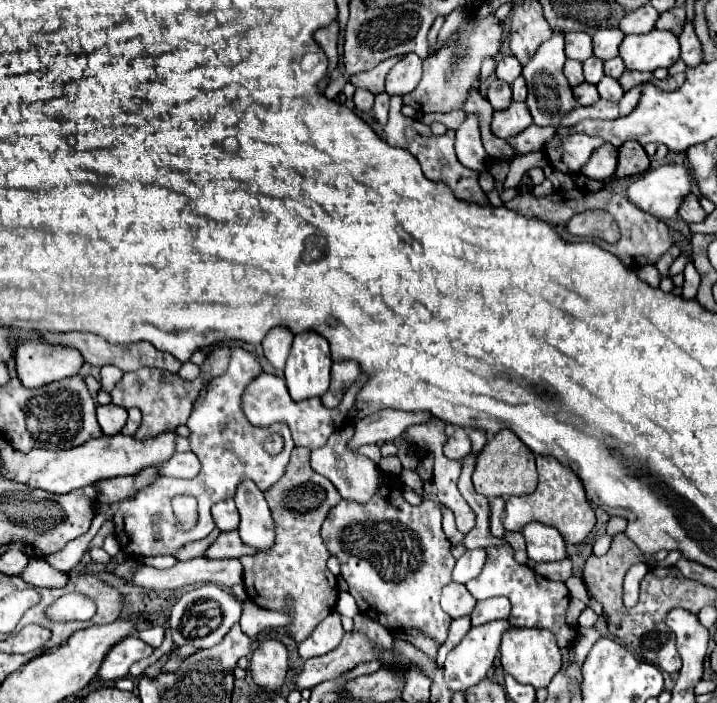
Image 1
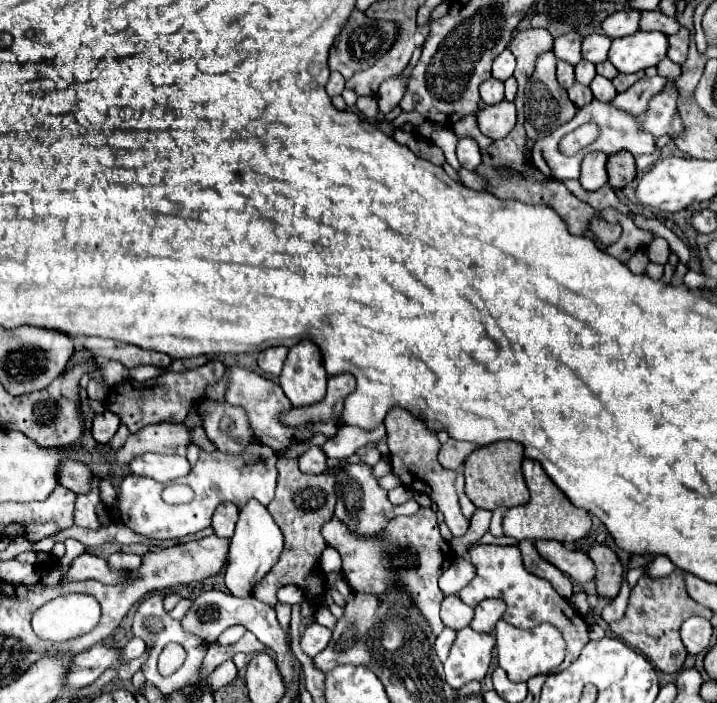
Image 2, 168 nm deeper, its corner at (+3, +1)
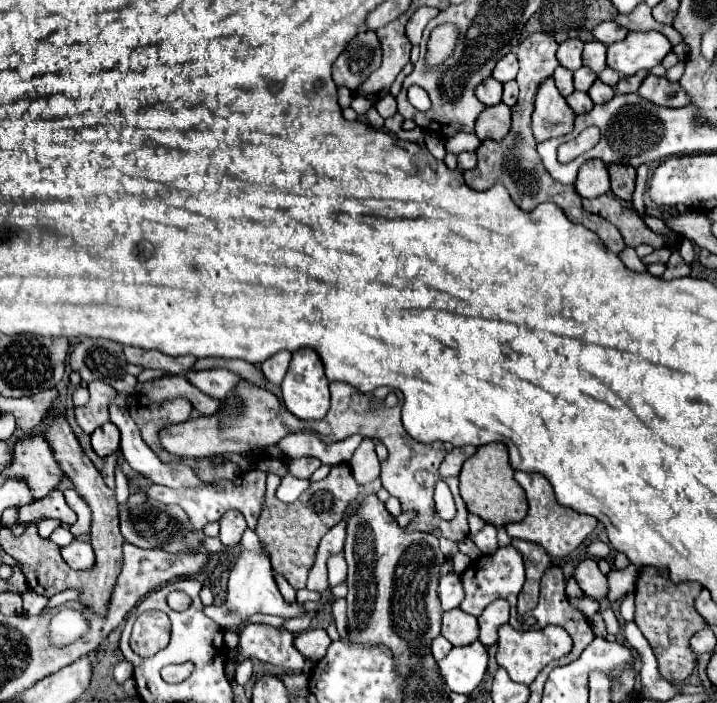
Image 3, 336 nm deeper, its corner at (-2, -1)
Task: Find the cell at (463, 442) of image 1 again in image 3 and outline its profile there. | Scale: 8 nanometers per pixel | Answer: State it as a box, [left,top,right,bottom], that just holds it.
[439,445,477,479]

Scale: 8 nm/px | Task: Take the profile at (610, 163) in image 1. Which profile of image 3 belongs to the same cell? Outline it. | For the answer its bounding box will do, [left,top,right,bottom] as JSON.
[575,159,609,199]

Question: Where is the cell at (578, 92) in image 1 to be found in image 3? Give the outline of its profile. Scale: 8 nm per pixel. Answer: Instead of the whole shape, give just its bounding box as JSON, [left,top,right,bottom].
[567,91,593,115]

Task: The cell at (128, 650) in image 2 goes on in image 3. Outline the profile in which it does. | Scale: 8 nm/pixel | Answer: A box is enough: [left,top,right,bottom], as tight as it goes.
[115,661,133,685]

